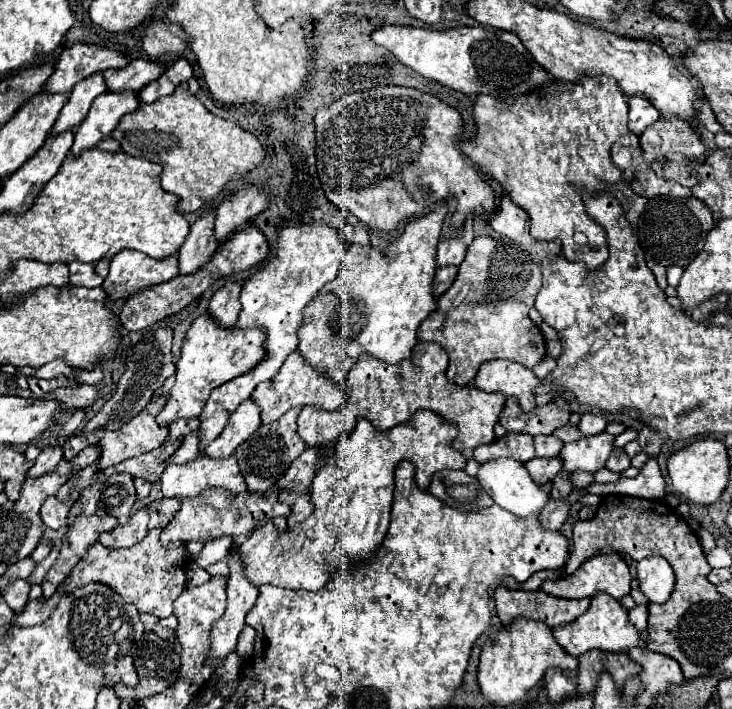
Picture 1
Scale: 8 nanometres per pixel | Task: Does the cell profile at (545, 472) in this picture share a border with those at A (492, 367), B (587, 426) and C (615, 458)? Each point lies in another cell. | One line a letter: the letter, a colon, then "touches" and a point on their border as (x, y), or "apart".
A: apart
B: apart
C: apart

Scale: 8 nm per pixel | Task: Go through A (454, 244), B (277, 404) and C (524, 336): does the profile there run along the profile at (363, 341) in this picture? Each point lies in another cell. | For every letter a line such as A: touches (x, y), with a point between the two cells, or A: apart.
A: touches (436, 254)
B: touches (318, 369)
C: touches (424, 319)

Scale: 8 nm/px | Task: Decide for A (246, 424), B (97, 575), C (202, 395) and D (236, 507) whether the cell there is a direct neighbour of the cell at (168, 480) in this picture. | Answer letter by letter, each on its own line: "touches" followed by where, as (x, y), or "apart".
A: touches (217, 457)
B: apart
C: apart
D: touches (214, 488)

